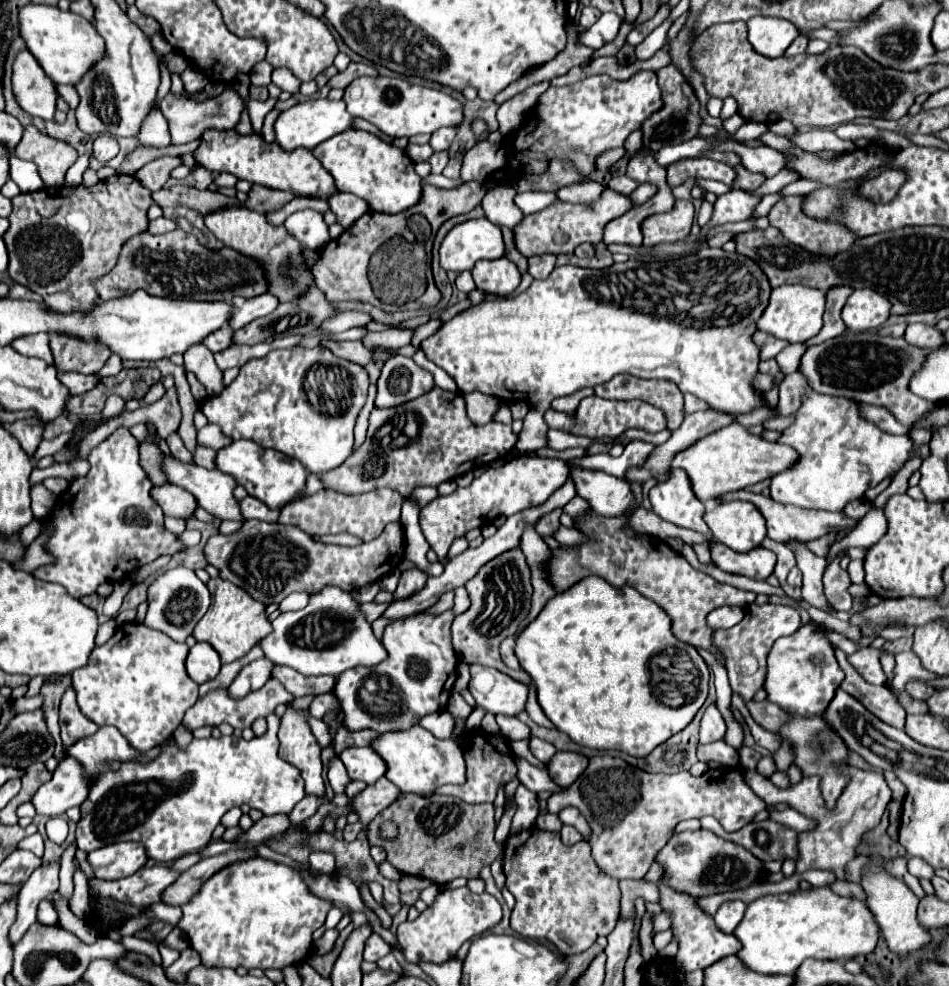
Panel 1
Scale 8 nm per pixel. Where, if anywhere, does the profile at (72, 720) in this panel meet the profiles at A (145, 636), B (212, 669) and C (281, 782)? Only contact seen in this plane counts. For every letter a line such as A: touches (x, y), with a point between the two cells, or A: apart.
A: touches (80, 710)
B: apart
C: touches (81, 739)

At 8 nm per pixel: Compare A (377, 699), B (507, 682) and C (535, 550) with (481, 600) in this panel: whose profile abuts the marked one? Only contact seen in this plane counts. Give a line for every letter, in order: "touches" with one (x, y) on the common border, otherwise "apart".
A: touches (452, 642)
B: touches (508, 675)
C: touches (524, 556)

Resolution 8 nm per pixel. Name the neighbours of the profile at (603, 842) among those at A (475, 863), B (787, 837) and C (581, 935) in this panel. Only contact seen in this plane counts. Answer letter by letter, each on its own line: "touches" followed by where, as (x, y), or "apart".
A: apart
B: touches (722, 826)
C: touches (598, 864)

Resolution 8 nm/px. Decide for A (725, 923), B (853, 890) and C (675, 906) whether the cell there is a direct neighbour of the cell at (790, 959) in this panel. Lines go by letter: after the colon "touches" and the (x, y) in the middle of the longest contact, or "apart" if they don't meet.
A: touches (741, 919)
B: touches (845, 896)
C: touches (738, 941)

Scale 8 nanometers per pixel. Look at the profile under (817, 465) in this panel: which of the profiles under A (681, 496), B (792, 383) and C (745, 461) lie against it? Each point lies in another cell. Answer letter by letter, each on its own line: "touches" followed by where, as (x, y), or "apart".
A: apart
B: touches (799, 399)
C: touches (792, 464)

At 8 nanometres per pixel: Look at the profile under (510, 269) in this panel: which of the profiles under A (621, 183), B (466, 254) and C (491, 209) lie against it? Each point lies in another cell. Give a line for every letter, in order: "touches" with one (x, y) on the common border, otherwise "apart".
A: apart
B: touches (486, 259)
C: apart

